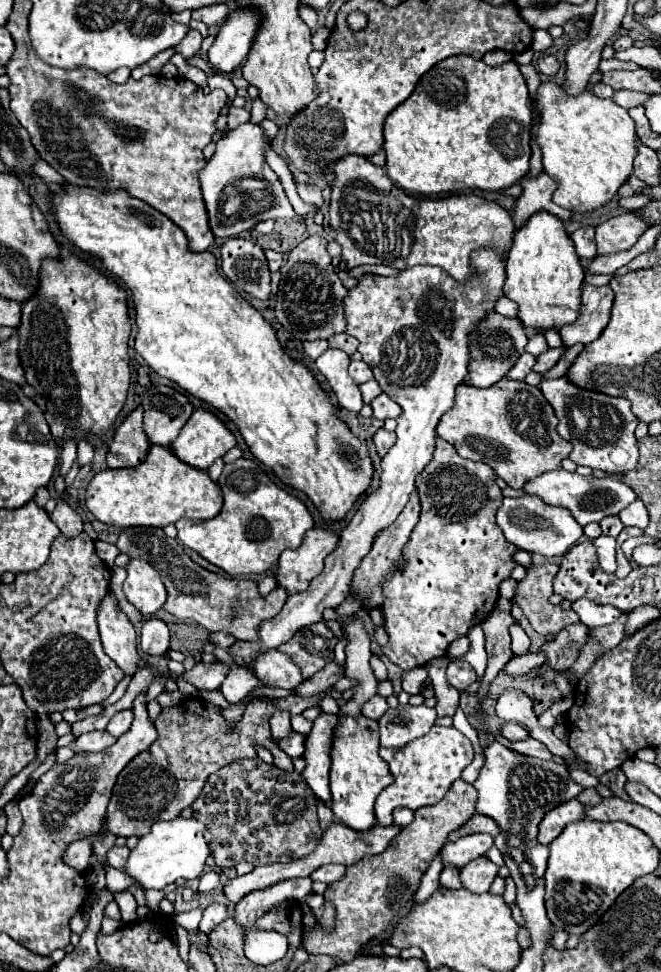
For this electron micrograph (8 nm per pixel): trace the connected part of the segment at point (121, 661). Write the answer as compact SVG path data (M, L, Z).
M113 591L101 599L101 607L97 609L97 625L105 653L125 671L125 675L133 675L139 661L137 633L127 615L119 609Z

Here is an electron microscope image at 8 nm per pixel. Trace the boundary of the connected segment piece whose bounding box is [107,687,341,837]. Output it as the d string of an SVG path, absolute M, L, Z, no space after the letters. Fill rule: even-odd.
M331 687L331 691L323 691L311 697L291 695L281 701L253 701L247 705L245 715L237 723L237 731L231 733L225 729L225 719L219 715L219 709L211 703L189 699L183 705L163 709L161 715L155 719L155 727L159 731L157 741L147 751L131 759L131 763L119 773L107 809L107 829L117 837L143 837L145 833L149 833L153 823L171 821L179 817L179 813L199 797L201 787L205 785L211 773L229 765L235 759L255 757L255 743L271 749L275 765L285 771L293 771L293 761L283 751L279 751L279 747L273 745L269 739L269 717L275 711L303 713L309 707L319 707L319 701L325 695L331 695L335 701L341 699L341 691Z

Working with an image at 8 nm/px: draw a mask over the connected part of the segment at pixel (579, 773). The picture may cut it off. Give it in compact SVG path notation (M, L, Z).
M570 770L571 778L583 788L595 788L599 785L598 777L592 776L583 770Z

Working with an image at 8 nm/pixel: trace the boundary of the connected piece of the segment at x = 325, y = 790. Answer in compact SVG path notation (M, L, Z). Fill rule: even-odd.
M323 713L317 721L313 721L313 729L307 735L305 741L305 755L307 769L303 771L303 777L315 797L323 803L329 803L329 767L331 767L331 741L333 741L333 729L337 725L337 715Z

